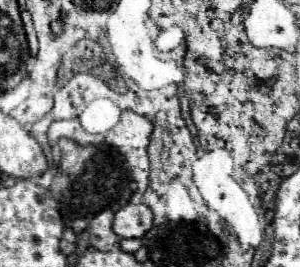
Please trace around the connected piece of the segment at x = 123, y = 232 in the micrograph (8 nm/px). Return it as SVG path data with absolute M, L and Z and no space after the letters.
M124 205L114 217L114 233L122 239L146 237L152 229L152 211L146 205Z

